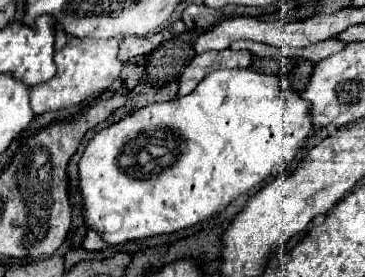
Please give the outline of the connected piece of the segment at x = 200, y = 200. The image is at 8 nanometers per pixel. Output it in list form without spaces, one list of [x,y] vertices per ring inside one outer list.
[[[219,69],[211,75],[207,75],[197,87],[195,91],[191,91],[189,95],[181,97],[181,99],[173,99],[173,101],[165,101],[165,103],[155,103],[155,105],[147,105],[139,111],[135,111],[133,115],[125,117],[123,121],[109,125],[107,129],[99,131],[85,147],[81,161],[79,161],[79,193],[81,193],[81,203],[83,203],[83,221],[89,229],[97,231],[99,237],[115,247],[115,245],[123,245],[127,241],[135,241],[135,239],[145,239],[145,237],[153,237],[153,235],[171,235],[175,231],[193,227],[197,223],[201,223],[203,219],[213,217],[215,213],[223,211],[233,199],[237,199],[239,195],[247,193],[249,189],[253,189],[255,185],[259,185],[261,181],[275,177],[277,173],[281,173],[297,155],[297,151],[303,147],[303,143],[307,141],[307,137],[313,133],[313,125],[311,125],[311,115],[309,115],[309,105],[305,101],[301,101],[301,97],[297,93],[293,93],[289,87],[283,85],[283,79],[275,77],[275,75],[263,75],[263,73],[255,73],[251,69]]]

